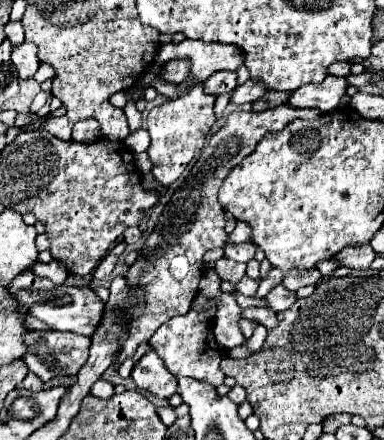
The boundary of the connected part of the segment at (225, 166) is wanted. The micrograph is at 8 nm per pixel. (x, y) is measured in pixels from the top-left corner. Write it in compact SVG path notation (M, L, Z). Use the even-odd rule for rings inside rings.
M282 104L264 112L232 112L226 124L208 140L208 146L204 148L196 166L190 170L186 182L172 194L168 206L164 208L160 216L160 226L144 238L142 256L134 262L134 266L126 276L126 280L130 280L132 286L136 288L134 296L144 298L146 308L144 314L128 326L130 334L118 356L118 364L128 356L132 356L140 342L150 340L150 336L164 322L190 310L190 304L198 294L198 282L204 272L202 264L204 252L210 248L224 246L228 238L224 230L226 226L224 210L218 202L218 190L226 180L226 176L230 174L230 170L238 162L242 162L242 158L254 152L254 148L258 146L258 142L266 132L284 130L296 118L316 120L320 116L322 116L320 110L302 110L290 104Z

